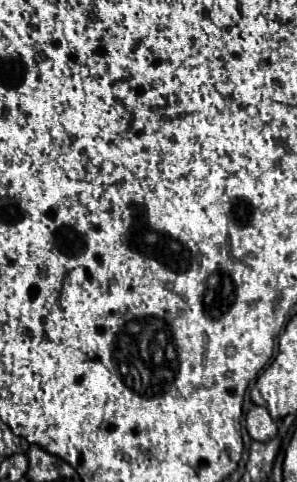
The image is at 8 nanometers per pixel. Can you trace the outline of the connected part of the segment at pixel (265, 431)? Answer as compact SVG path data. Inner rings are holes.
M256 406L246 414L246 428L248 428L248 434L258 442L268 442L278 432L268 410L262 406Z

